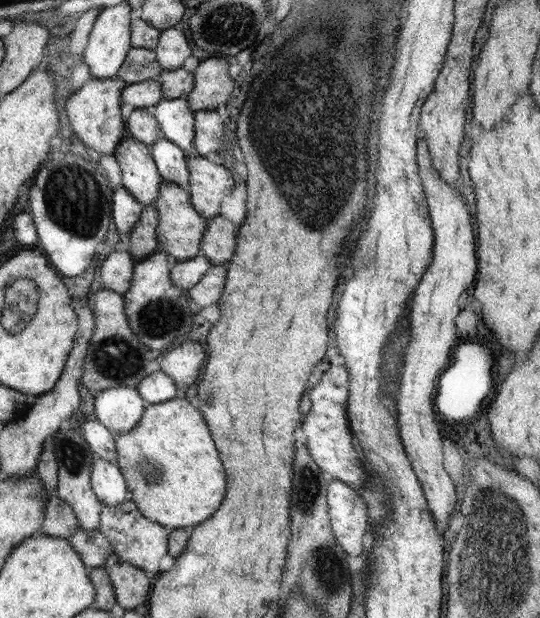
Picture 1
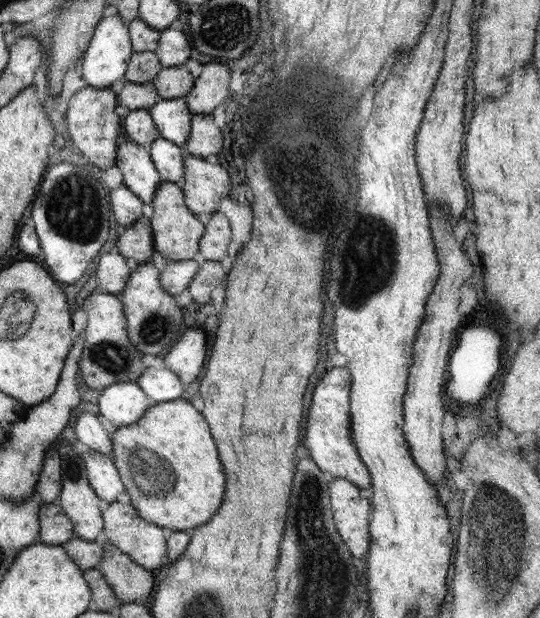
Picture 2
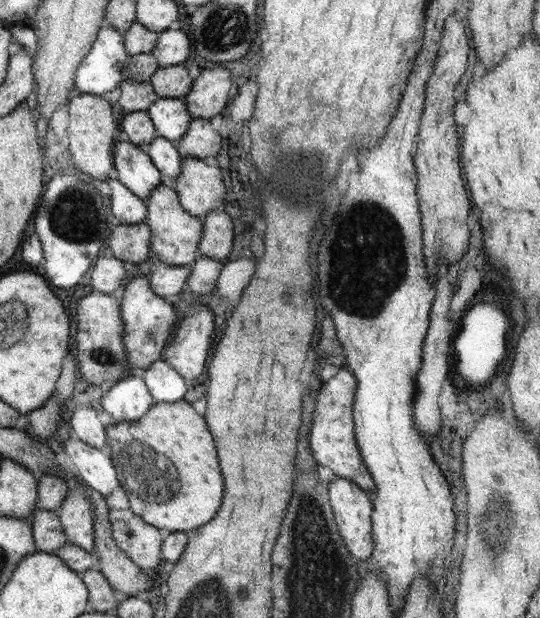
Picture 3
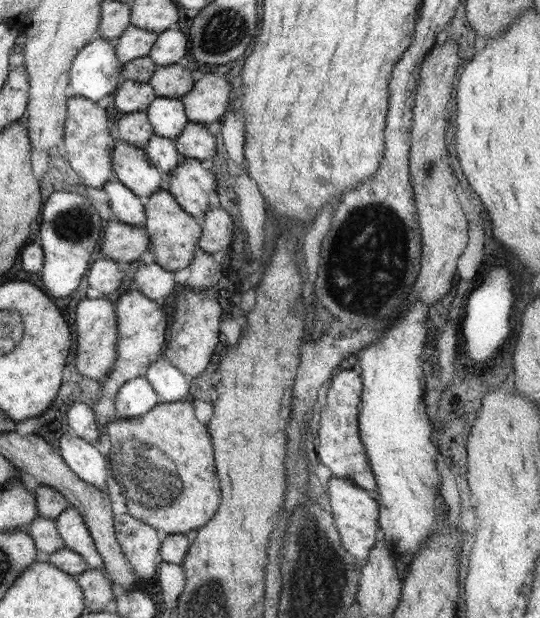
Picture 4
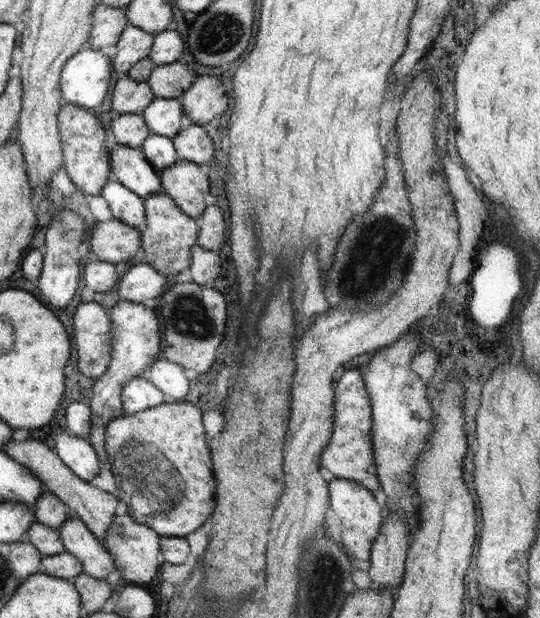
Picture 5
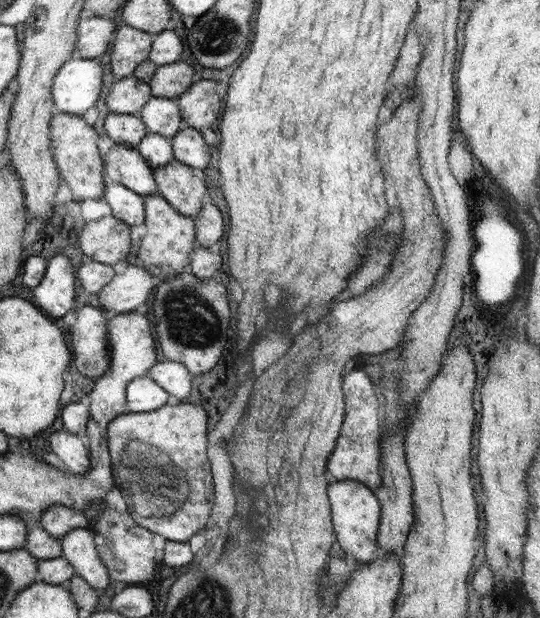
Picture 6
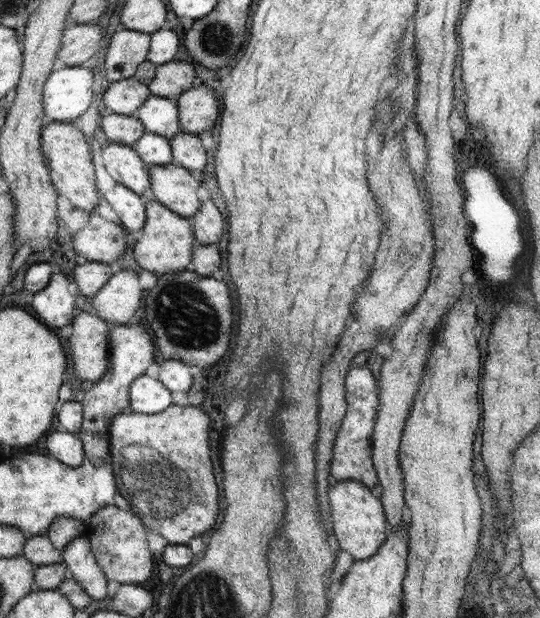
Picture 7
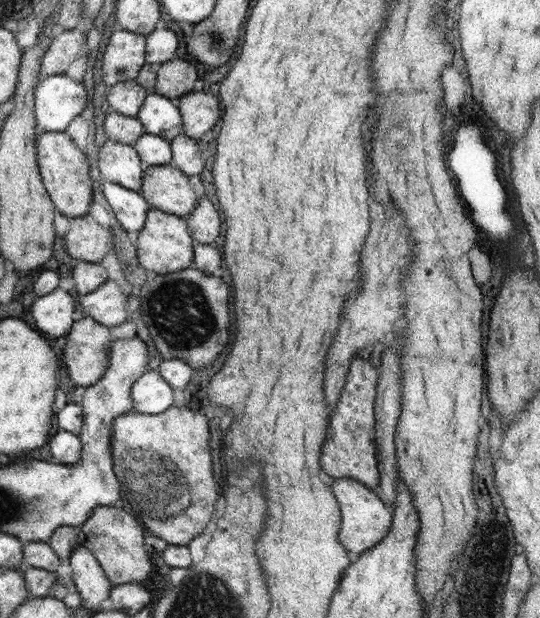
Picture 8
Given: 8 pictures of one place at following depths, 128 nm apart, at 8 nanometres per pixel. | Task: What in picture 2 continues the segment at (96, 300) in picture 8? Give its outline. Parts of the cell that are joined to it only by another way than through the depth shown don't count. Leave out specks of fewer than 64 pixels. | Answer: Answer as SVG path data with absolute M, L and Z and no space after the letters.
M200 258L161 262L162 286L174 296L184 292L199 271Z

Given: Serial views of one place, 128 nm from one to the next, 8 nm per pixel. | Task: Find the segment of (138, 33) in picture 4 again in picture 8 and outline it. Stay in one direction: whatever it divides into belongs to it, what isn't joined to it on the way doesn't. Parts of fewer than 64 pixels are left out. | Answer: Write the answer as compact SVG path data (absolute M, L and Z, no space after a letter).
M124 29L115 30L102 56L102 76L108 87L123 80L132 80L147 63L146 35Z

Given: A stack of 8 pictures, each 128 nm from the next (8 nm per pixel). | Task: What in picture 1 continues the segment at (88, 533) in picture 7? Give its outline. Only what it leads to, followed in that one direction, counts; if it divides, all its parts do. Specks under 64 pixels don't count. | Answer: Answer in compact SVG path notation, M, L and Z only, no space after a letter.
M124 501L116 506L104 505L101 510L100 522L97 528L113 546L120 560L132 566L140 567L140 570L148 574L159 572L160 560L162 556L169 554L168 541L169 534L173 528L168 528L146 518L134 501Z

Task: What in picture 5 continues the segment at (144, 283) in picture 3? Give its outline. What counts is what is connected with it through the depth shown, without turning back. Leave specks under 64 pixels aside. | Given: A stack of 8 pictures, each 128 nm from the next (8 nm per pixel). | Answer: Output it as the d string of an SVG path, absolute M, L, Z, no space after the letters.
M118 302L114 308L109 308L110 324L112 324L111 361L106 372L94 380L92 386L92 398L87 402L91 408L91 433L90 444L95 448L98 456L104 459L105 451L105 428L114 419L124 414L121 394L123 386L133 378L141 377L159 358L162 357L160 344L160 322L153 308L148 308L137 302Z

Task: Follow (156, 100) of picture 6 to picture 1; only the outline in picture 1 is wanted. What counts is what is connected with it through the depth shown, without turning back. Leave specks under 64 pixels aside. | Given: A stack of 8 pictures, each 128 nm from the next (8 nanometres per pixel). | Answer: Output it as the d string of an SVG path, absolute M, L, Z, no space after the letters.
M186 98L164 99L151 108L153 115L161 126L163 137L177 144L186 154L188 149L192 148L194 152L194 135L195 135L195 112L188 106Z

